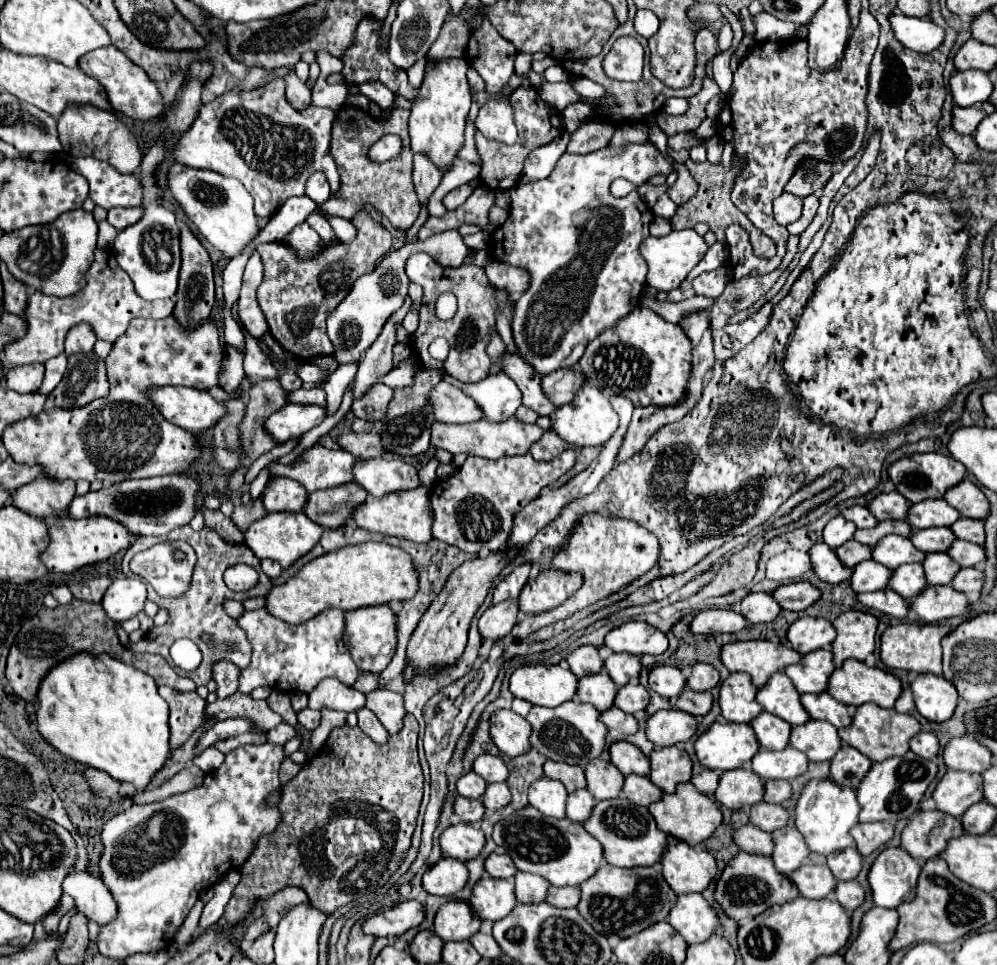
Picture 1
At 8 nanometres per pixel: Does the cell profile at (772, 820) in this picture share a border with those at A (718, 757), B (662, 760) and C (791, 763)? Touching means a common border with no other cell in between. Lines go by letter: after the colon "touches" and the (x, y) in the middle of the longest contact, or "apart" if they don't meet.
A: apart
B: apart
C: apart

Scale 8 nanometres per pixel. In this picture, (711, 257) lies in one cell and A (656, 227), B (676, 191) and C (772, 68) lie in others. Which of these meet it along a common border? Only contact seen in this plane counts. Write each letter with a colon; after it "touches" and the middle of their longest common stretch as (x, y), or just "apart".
A: apart
B: apart
C: touches (728, 251)

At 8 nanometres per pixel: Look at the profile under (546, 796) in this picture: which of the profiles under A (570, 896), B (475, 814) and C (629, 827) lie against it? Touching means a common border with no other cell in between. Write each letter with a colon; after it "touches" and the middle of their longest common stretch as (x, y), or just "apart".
A: apart
B: apart
C: apart

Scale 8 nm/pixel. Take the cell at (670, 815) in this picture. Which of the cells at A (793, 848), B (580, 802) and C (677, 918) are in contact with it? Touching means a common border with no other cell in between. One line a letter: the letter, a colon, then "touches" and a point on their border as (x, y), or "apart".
A: apart
B: apart
C: apart

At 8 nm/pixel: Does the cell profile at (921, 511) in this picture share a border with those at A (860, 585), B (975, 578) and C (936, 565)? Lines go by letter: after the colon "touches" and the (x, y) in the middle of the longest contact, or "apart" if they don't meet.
A: apart
B: apart
C: apart

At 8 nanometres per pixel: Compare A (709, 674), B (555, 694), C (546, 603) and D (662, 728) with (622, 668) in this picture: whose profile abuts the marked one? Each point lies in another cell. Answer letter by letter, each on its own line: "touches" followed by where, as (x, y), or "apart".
A: apart
B: apart
C: apart
D: apart

